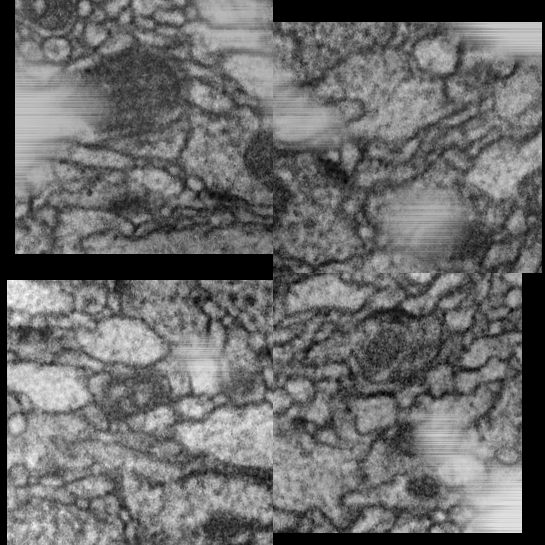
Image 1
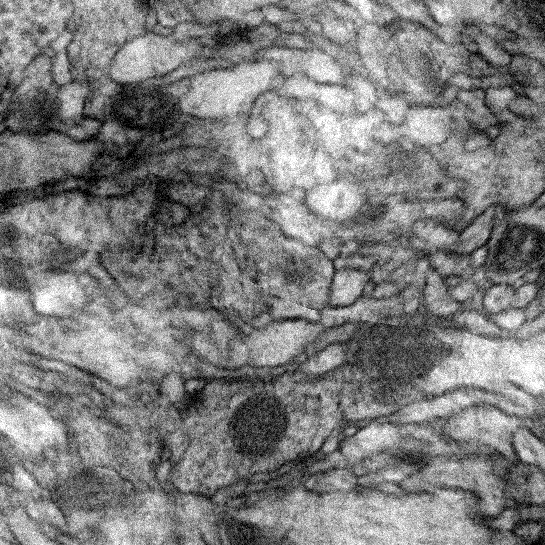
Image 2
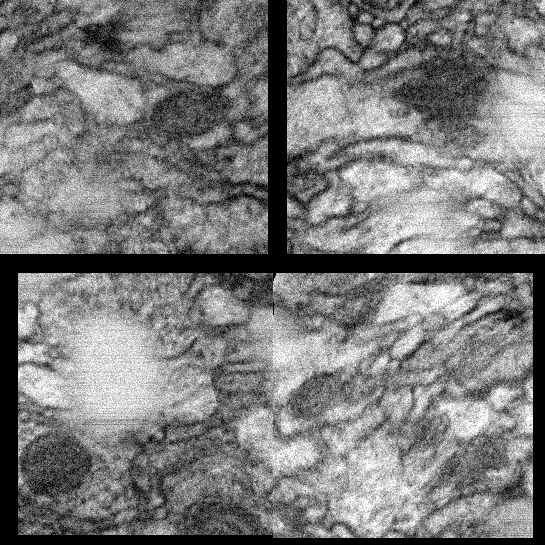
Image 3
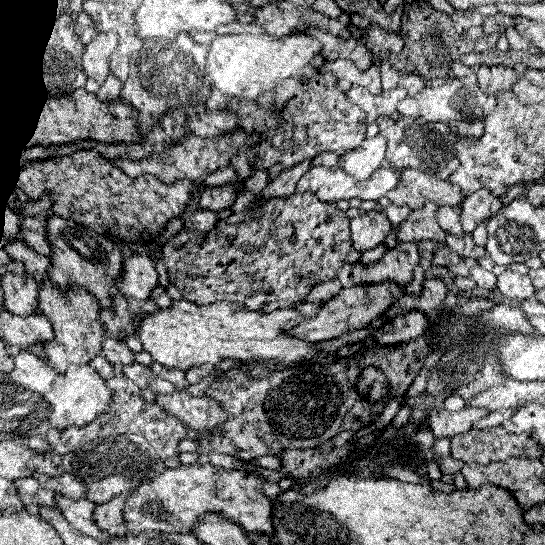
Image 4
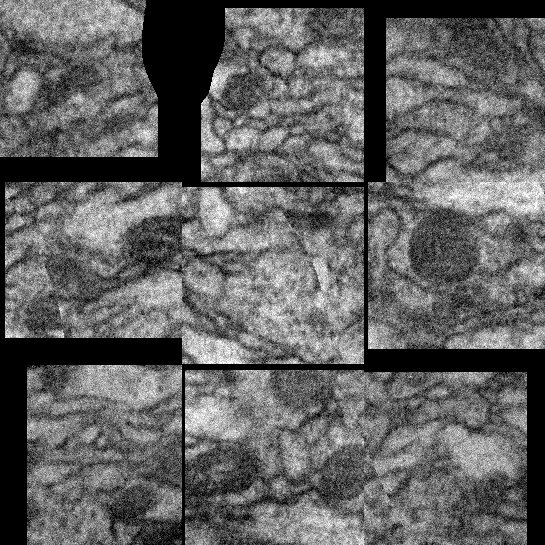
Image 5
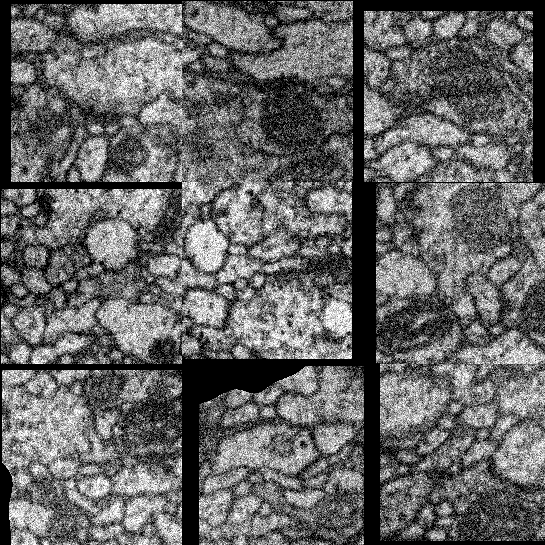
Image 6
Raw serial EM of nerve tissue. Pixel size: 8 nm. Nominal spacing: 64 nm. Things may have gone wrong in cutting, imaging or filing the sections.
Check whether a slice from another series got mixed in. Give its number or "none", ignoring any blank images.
none

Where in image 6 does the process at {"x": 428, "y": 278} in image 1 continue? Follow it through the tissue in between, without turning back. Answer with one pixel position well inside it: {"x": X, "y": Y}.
{"x": 6, "y": 250}

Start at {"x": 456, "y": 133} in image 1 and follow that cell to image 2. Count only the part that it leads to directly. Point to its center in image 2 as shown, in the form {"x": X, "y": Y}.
{"x": 90, "y": 393}

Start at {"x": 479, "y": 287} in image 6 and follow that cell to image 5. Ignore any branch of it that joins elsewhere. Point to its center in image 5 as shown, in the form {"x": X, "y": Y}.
{"x": 298, "y": 460}

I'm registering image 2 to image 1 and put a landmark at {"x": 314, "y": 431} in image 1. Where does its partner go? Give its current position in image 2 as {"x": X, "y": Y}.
{"x": 488, "y": 134}

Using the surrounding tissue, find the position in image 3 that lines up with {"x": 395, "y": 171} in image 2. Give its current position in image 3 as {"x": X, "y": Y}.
{"x": 499, "y": 456}

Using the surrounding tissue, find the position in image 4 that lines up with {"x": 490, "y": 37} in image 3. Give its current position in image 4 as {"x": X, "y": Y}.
{"x": 419, "y": 279}

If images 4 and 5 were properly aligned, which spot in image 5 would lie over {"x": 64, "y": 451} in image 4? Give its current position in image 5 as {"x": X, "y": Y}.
{"x": 109, "y": 275}

